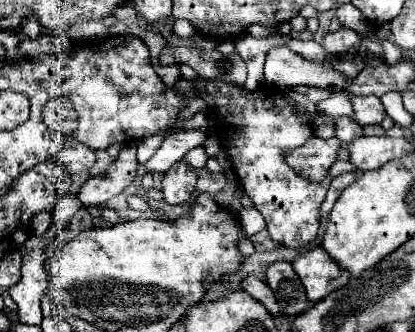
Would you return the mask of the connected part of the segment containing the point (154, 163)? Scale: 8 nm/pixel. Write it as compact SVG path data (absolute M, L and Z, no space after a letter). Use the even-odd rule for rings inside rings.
M177 131L169 133L159 147L159 151L145 163L145 169L149 173L165 173L173 163L177 163L189 149L203 147L209 139L209 133L205 131Z

